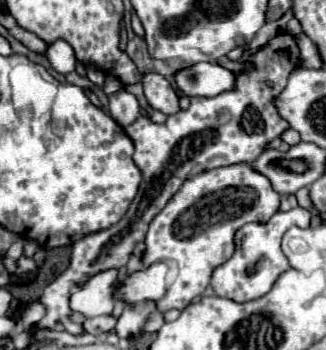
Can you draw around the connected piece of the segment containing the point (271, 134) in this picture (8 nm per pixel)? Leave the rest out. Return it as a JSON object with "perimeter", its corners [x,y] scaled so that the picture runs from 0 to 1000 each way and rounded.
{"perimeter":[[[853,97],[755,166],[773,194],[724,211],[724,240],[712,257],[681,263],[656,280],[583,280],[583,309],[571,320],[515,331],[503,354],[472,354],[460,337],[429,331],[411,354],[387,360],[387,383],[399,389],[399,400],[411,400],[417,417],[411,463],[436,491],[429,543],[387,617],[356,646],[337,646],[331,657],[307,657],[294,669],[270,669],[221,697],[209,766],[178,783],[172,800],[160,800],[123,846],[123,863],[141,874],[141,903],[117,920],[117,931],[166,937],[166,920],[178,914],[202,931],[202,949],[252,954],[258,943],[215,914],[215,823],[227,811],[264,806],[307,771],[374,766],[393,749],[411,703],[442,686],[466,623],[552,543],[577,503],[663,474],[779,463],[810,434],[810,417],[883,366],[883,349],[853,326],[840,286],[871,257],[890,206],[914,189],[914,171],[920,143],[902,103]]]}

